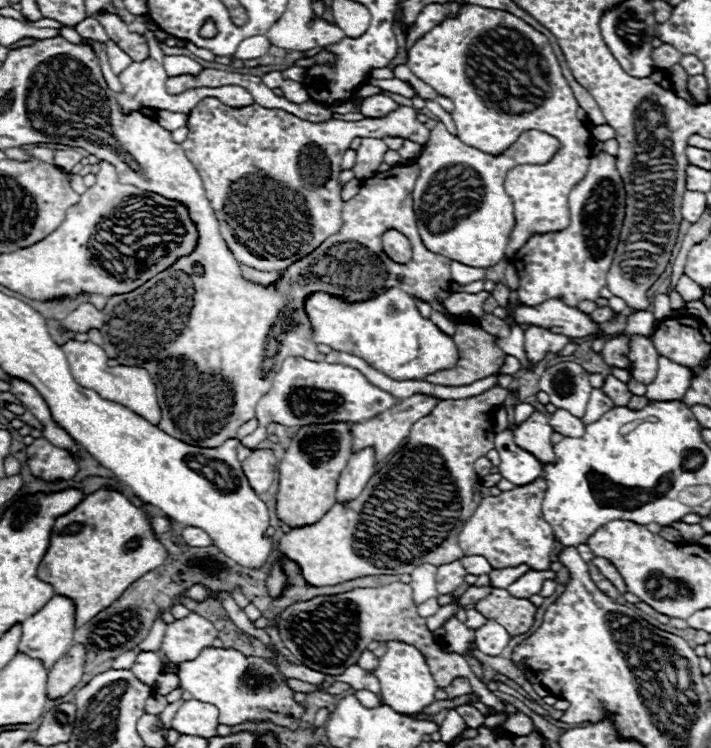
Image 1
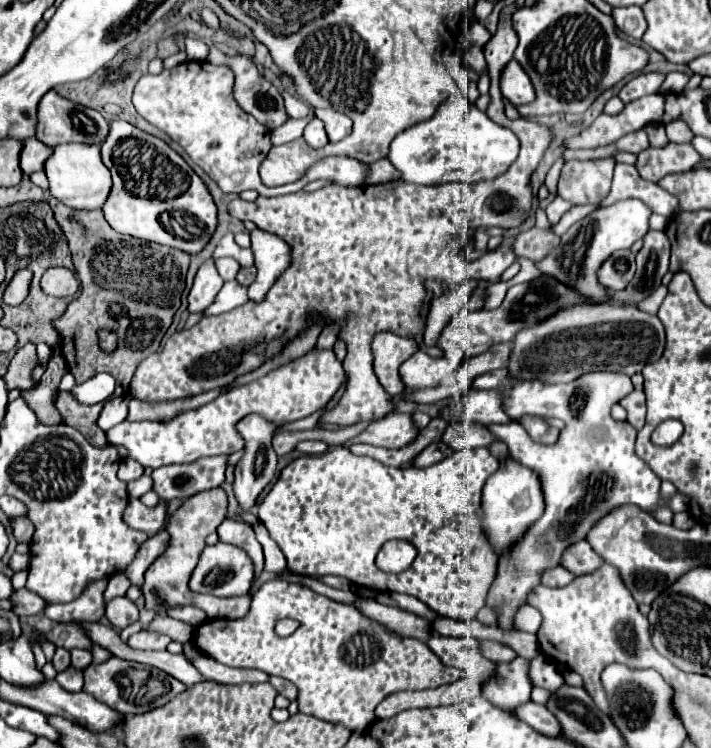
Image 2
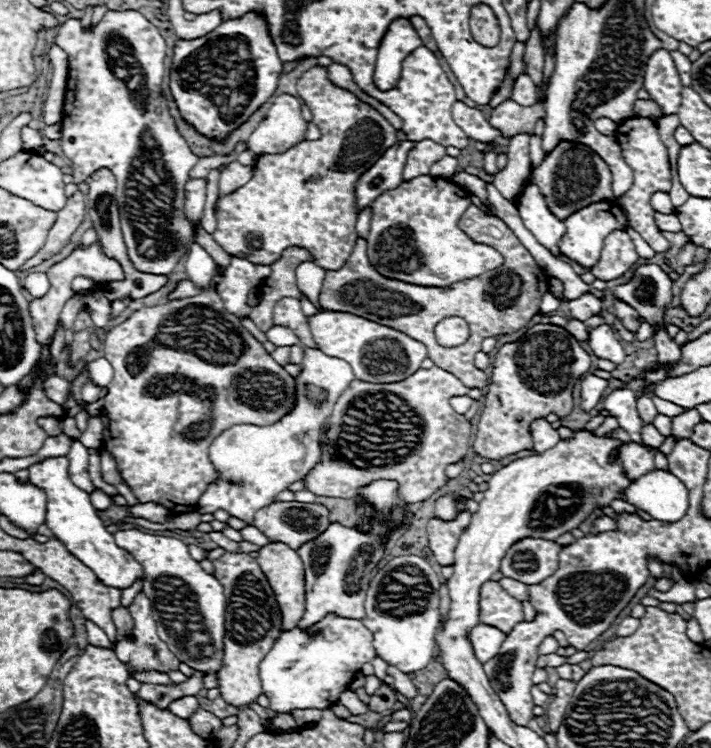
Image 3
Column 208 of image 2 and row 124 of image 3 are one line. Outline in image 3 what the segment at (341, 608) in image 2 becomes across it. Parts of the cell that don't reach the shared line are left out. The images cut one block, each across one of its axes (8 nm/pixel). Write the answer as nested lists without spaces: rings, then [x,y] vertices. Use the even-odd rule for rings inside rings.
[[[642,116],[628,118],[628,120],[624,120],[624,122],[618,124],[616,140],[618,140],[620,148],[622,148],[622,156],[624,156],[626,164],[632,168],[634,184],[632,184],[632,188],[624,196],[620,196],[618,200],[614,198],[614,202],[620,208],[626,210],[628,224],[652,246],[652,250],[654,252],[664,252],[664,250],[670,248],[670,244],[662,236],[662,232],[658,230],[658,226],[654,222],[654,210],[650,206],[650,198],[652,198],[654,192],[670,192],[670,188],[672,188],[672,174],[670,174],[668,150],[666,150],[664,142],[660,140],[658,126],[650,118],[642,118]]]

